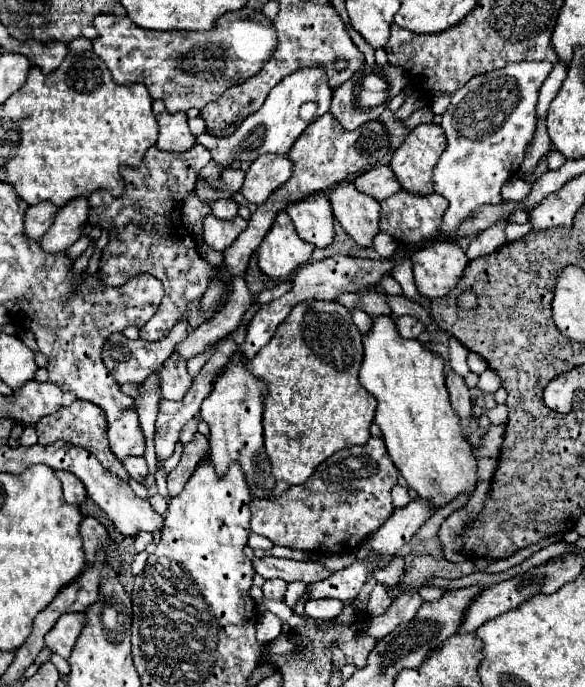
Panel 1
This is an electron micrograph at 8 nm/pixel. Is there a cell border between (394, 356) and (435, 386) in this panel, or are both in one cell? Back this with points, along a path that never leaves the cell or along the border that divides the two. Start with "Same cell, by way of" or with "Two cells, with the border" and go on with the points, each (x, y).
Same cell, by way of (419, 392)

